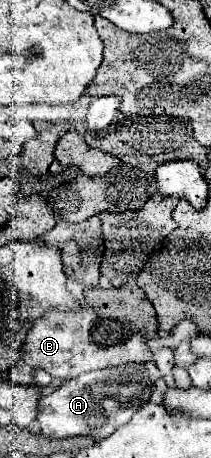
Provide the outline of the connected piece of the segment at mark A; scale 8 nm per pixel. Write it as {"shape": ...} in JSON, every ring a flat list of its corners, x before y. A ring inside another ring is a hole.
{"shape":[[154,361,124,363,118,367,78,375,76,379,64,381,54,393,38,399,38,429,42,435,58,439,74,435,92,435,94,439,104,439,150,401,158,379,162,379,162,373]]}

